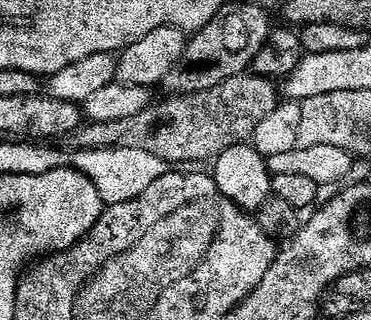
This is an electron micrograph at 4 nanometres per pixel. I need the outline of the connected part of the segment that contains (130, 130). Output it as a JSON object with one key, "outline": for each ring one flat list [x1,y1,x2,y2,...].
{"outline":[[254,74,227,78,227,82,219,82,219,86,211,90,192,92,186,96,170,95,165,98,169,100,162,104,150,104,143,114,135,114,135,118,123,118,120,122,86,123,65,136,63,148,67,152,104,152,107,148,144,150,146,154,155,154,157,160,170,166,201,166,204,160,216,161,217,157,231,150,231,146,248,143,260,122,277,108,280,98,278,85,270,78]]}

